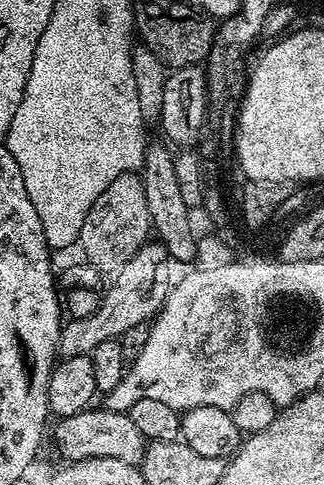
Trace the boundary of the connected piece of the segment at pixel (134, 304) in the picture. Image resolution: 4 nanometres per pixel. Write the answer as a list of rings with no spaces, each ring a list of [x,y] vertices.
[[[160,242],[143,243],[138,253],[134,253],[134,257],[130,257],[130,261],[126,261],[126,265],[122,265],[120,270],[115,272],[113,279],[116,280],[109,285],[108,292],[106,287],[96,312],[81,319],[69,318],[63,324],[59,354],[65,359],[91,355],[102,341],[119,340],[127,331],[140,326],[143,328],[145,324],[155,319],[164,308],[168,293],[174,286],[172,267],[174,268],[173,260]]]

